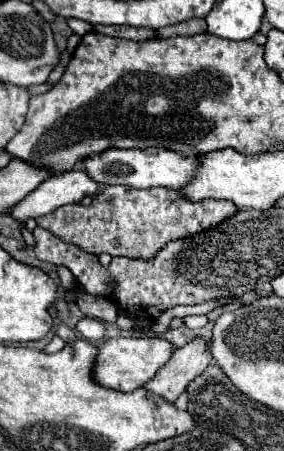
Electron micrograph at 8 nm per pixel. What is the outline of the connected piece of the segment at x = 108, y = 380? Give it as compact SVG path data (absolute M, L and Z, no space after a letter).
M108 338L100 342L98 346L98 356L92 368L92 376L100 386L108 386L120 392L132 392L134 388L140 388L144 382L148 382L158 368L162 368L170 356L172 356L172 344L166 338Z

